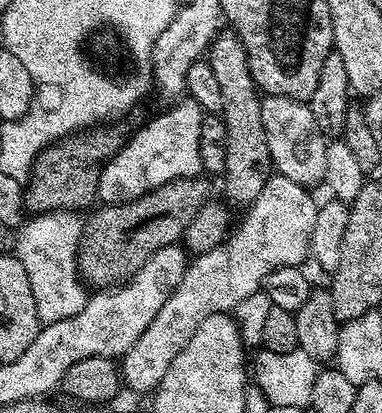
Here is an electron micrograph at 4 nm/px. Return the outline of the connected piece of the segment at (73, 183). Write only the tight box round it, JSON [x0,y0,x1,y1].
[24,128,124,214]

